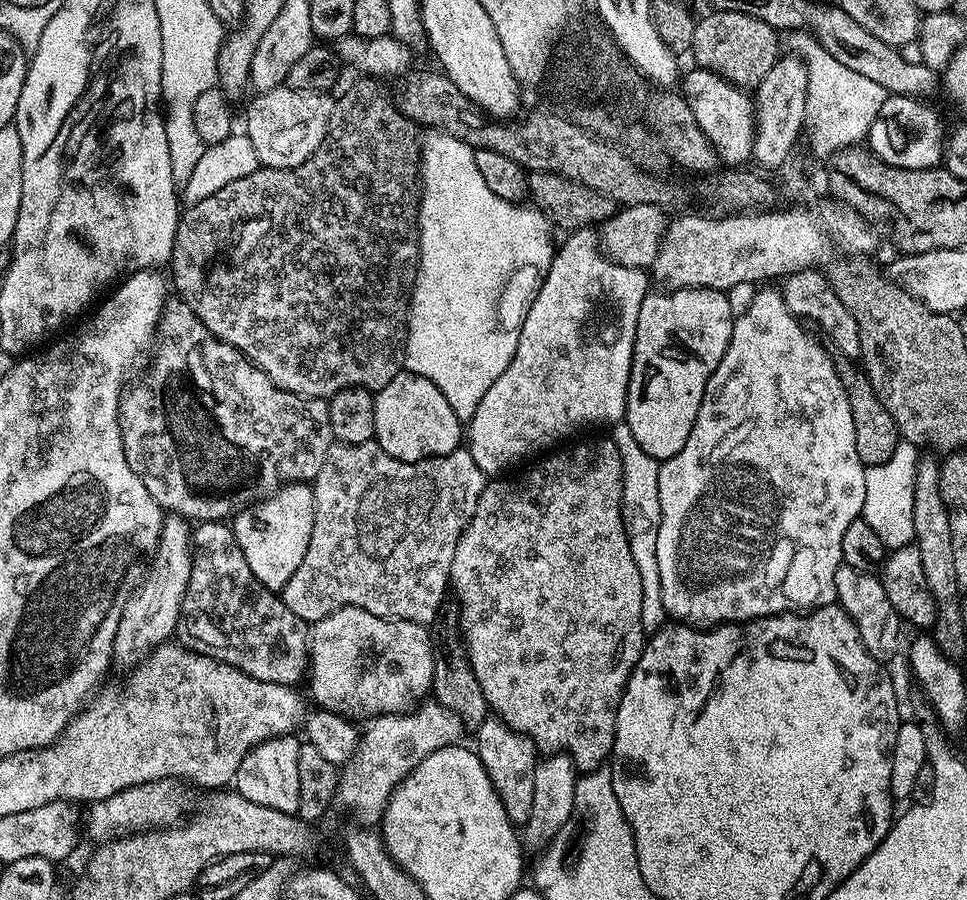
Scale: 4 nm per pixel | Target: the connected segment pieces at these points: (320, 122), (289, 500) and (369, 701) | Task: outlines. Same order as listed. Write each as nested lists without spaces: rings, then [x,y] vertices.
[[[285,86],[253,95],[248,108],[246,135],[254,144],[259,163],[266,168],[298,168],[321,151],[324,135],[332,117],[331,95],[323,91],[305,91]]]
[[[293,482],[285,484],[270,496],[249,504],[236,513],[230,524],[236,535],[246,563],[254,570],[254,578],[274,593],[279,593],[290,582],[290,577],[302,558],[306,558],[306,546],[310,546],[310,534],[314,530],[314,494],[311,483]]]
[[[339,608],[311,625],[307,646],[306,684],[308,680],[317,705],[329,712],[369,712],[372,718],[406,712],[432,691],[432,633],[425,625],[390,620],[361,608]]]

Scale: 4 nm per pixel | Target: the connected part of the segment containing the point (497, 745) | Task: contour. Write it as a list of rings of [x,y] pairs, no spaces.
[[[490,714],[474,730],[476,744],[474,751],[498,798],[502,798],[502,806],[506,806],[506,814],[517,826],[522,826],[530,818],[533,809],[534,772],[538,761],[538,749],[532,739],[502,722],[500,717]]]

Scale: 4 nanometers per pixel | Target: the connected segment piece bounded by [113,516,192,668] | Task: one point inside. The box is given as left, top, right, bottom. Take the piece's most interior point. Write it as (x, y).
(150, 619)

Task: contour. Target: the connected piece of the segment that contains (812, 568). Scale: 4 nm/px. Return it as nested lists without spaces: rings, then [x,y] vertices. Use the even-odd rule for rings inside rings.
[[[776,286],[764,287],[761,287],[755,293],[749,307],[732,321],[732,337],[728,343],[728,349],[726,350],[726,354],[722,354],[722,362],[718,362],[714,374],[710,374],[710,378],[706,382],[702,406],[698,406],[698,418],[694,418],[694,426],[690,430],[690,438],[686,438],[686,446],[682,446],[682,450],[678,450],[678,454],[674,454],[674,458],[663,461],[660,466],[660,473],[658,474],[658,498],[662,502],[662,518],[658,526],[658,546],[656,547],[656,553],[658,554],[658,578],[660,579],[660,608],[663,611],[668,611],[672,615],[669,617],[676,622],[683,622],[693,626],[715,626],[717,624],[729,624],[731,622],[761,620],[764,616],[803,614],[814,608],[824,608],[828,604],[837,603],[836,591],[834,590],[834,574],[838,574],[840,565],[844,563],[844,559],[842,558],[842,534],[846,534],[846,526],[850,526],[850,522],[861,519],[864,511],[864,503],[866,502],[866,465],[858,458],[858,446],[854,442],[854,418],[850,414],[850,402],[846,398],[846,390],[836,373],[836,364],[834,360],[828,357],[829,349],[827,347],[824,349],[807,332],[809,329],[786,306],[783,291]]]

